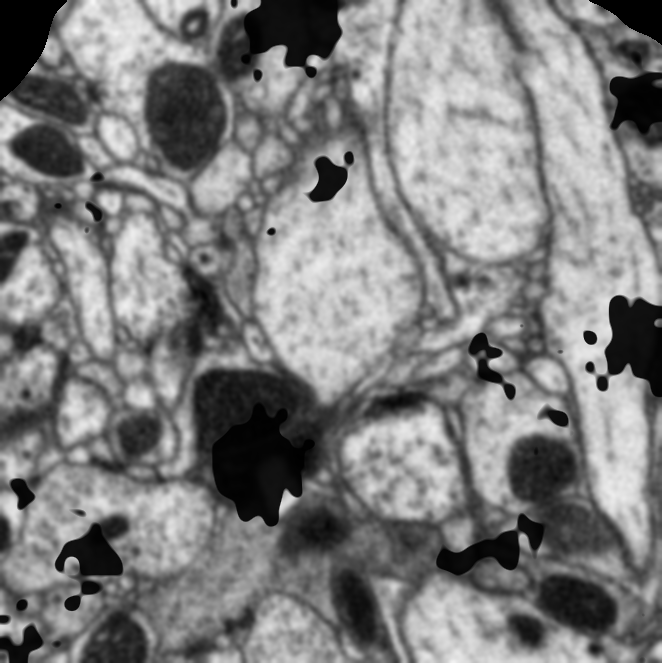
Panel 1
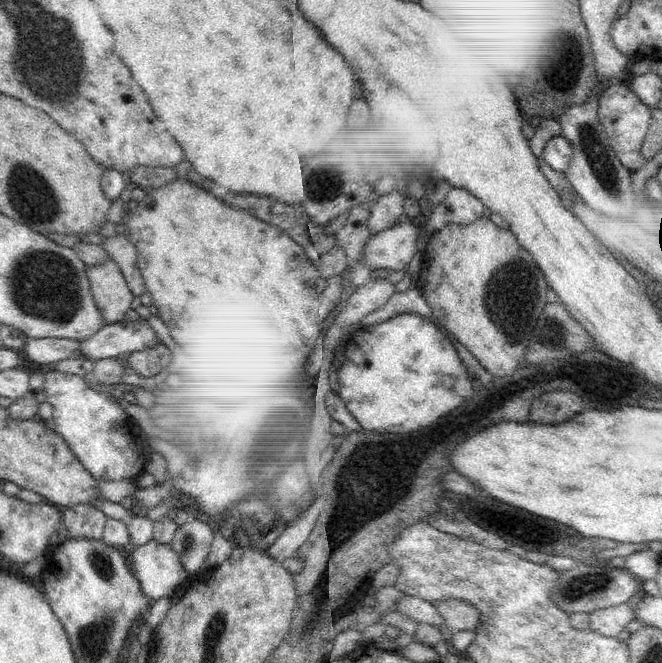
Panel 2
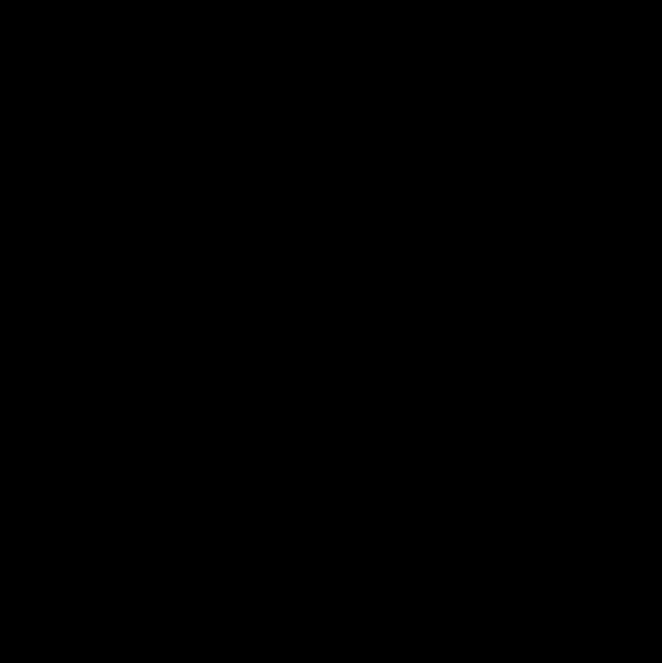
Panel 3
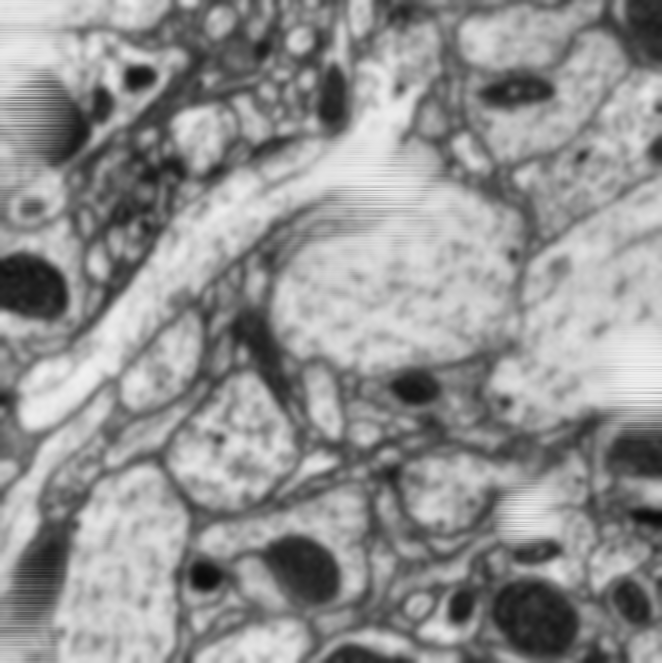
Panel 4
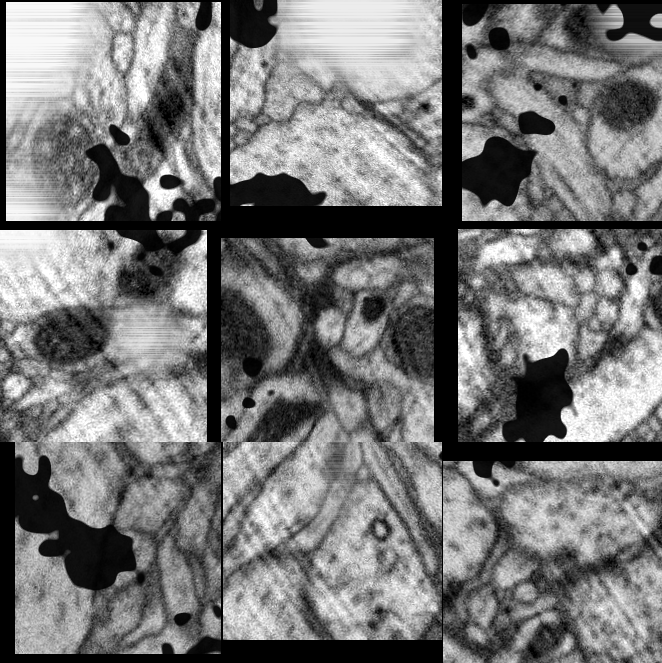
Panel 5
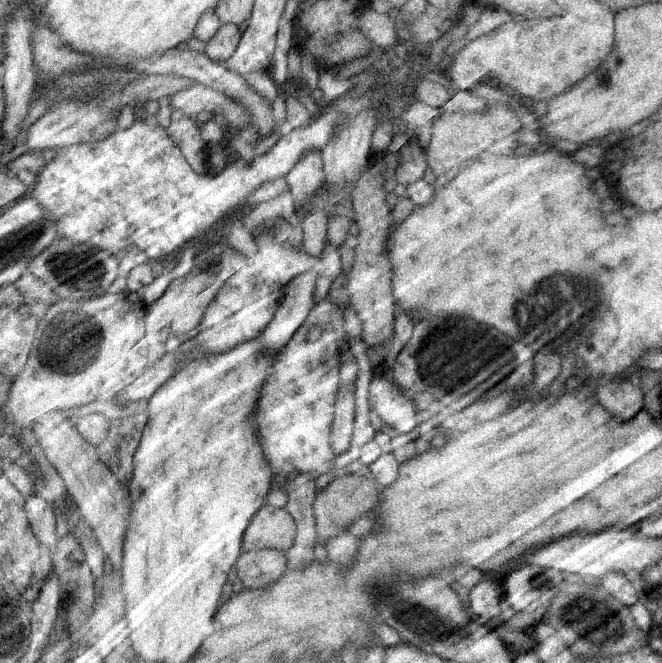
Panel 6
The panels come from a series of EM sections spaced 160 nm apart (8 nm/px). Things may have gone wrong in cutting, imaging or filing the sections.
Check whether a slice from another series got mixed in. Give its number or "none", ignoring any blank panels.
none

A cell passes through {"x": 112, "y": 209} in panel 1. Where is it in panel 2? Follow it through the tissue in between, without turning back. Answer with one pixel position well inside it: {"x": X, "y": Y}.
{"x": 12, "y": 383}

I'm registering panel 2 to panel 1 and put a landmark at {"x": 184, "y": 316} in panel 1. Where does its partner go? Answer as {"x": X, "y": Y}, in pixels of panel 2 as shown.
{"x": 156, "y": 429}

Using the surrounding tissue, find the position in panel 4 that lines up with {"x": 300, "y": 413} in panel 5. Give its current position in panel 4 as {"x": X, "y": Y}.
{"x": 386, "y": 662}

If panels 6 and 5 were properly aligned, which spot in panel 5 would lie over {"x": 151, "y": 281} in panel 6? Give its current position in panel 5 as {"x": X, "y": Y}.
{"x": 237, "y": 449}

